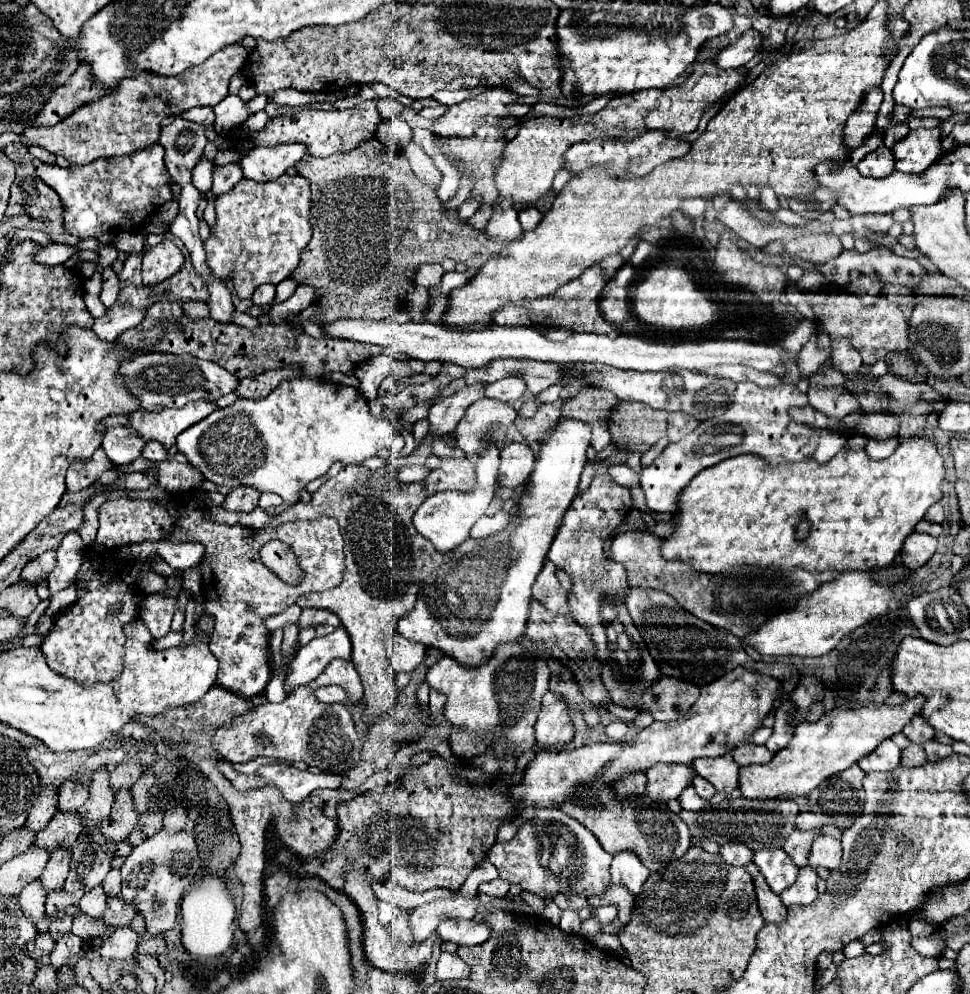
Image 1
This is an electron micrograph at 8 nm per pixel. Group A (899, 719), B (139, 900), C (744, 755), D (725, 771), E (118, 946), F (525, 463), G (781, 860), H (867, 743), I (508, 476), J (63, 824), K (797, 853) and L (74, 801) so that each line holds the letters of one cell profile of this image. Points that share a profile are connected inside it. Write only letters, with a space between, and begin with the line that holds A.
A H
B
C
D
E
F I
G
J
K
L

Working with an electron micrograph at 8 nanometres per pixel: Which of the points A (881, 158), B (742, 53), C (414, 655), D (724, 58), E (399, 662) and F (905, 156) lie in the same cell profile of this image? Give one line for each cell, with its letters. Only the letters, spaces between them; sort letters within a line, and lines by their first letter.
A
B D
C E
F

